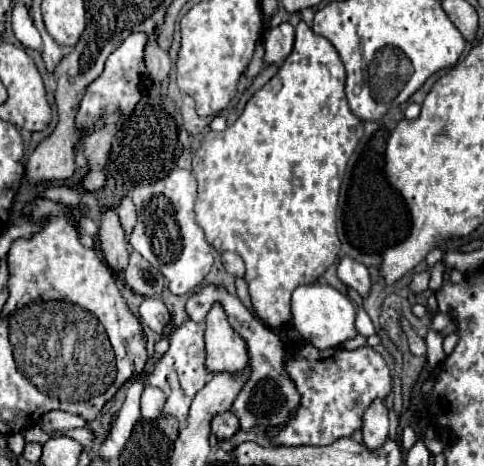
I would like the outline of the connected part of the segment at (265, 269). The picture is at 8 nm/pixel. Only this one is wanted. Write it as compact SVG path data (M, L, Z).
M300 20L296 26L296 42L294 42L294 50L292 54L284 60L284 64L280 66L278 74L266 84L262 86L258 92L254 92L254 96L246 102L244 112L240 114L240 118L228 126L222 132L206 132L202 138L200 148L194 154L192 160L192 172L198 180L198 200L196 200L196 222L198 226L204 230L206 240L210 246L214 246L218 252L226 252L232 250L236 254L240 254L246 262L246 276L244 280L248 282L250 288L250 298L252 298L252 306L258 314L258 318L266 320L270 326L282 326L290 322L290 296L292 290L300 284L314 284L330 264L334 264L338 252L340 252L340 239L337 235L337 205L339 199L340 184L348 158L352 156L352 150L356 148L356 142L360 142L362 134L364 134L364 122L358 120L352 112L350 106L346 102L344 96L344 80L346 80L346 72L344 72L344 64L336 52L336 48L332 46L332 42L328 42L328 38L318 36L312 32L312 28Z

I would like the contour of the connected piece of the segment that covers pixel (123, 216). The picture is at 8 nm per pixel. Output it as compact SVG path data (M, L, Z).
M124 196L124 198L120 200L120 204L118 204L116 212L118 212L120 222L122 222L122 228L124 228L126 236L128 236L128 234L132 232L134 224L136 224L136 206L134 206L132 198L130 198L130 196Z

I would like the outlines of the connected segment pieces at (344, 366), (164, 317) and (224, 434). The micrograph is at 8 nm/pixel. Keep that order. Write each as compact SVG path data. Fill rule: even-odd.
M312 344L292 350L286 370L294 380L302 402L288 426L270 430L272 442L280 446L302 444L332 444L340 436L352 436L362 426L362 412L376 398L386 398L390 392L390 370L386 360L370 346L358 350L334 350L334 358L322 358Z
M144 298L144 302L140 304L140 318L152 332L160 334L160 330L164 330L164 326L168 324L170 312L162 300Z
M224 412L218 414L216 418L212 418L212 434L218 438L230 438L232 434L238 432L238 418L232 412Z

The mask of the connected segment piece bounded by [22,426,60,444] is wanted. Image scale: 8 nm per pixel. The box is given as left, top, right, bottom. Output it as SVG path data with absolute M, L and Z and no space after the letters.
M32 426L32 428L26 428L26 430L22 430L22 436L24 436L24 440L26 442L40 442L40 444L44 444L50 436L58 436L60 432L44 432L40 426Z

